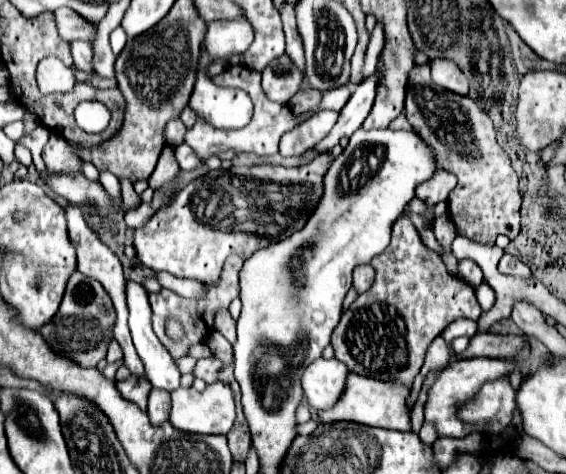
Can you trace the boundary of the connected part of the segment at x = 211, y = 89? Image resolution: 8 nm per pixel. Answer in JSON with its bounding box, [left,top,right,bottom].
[190,46,252,128]

